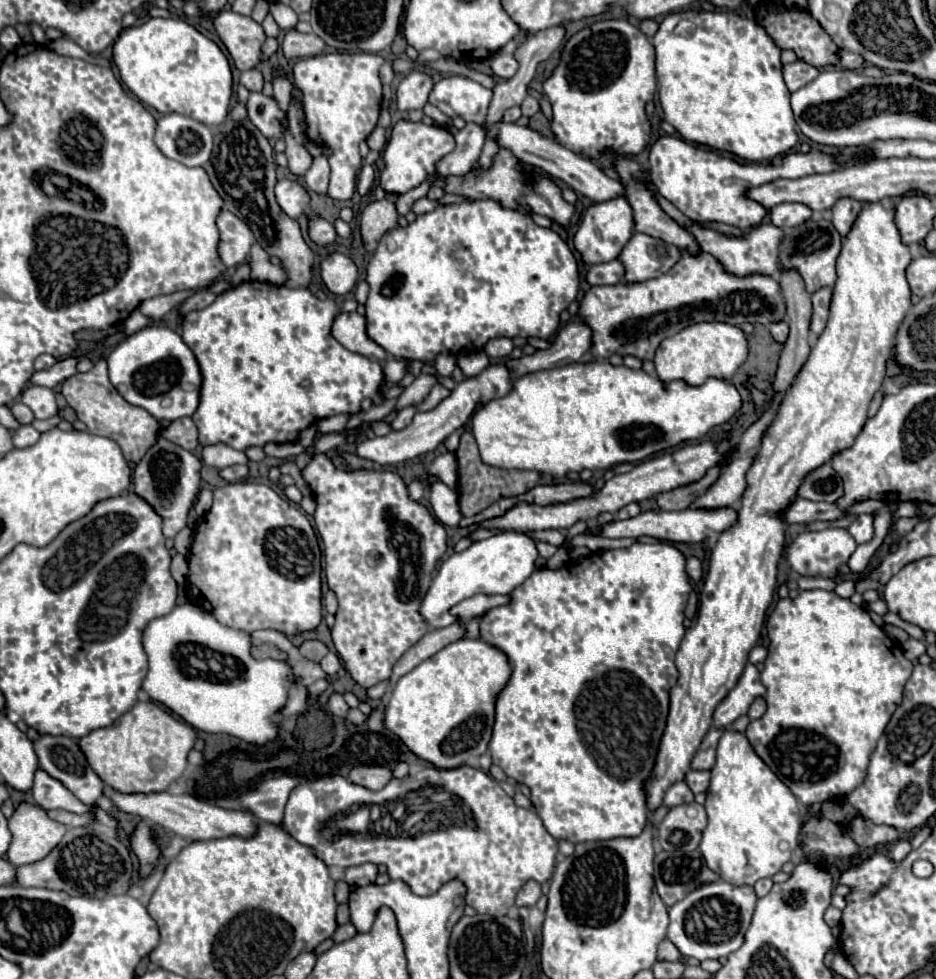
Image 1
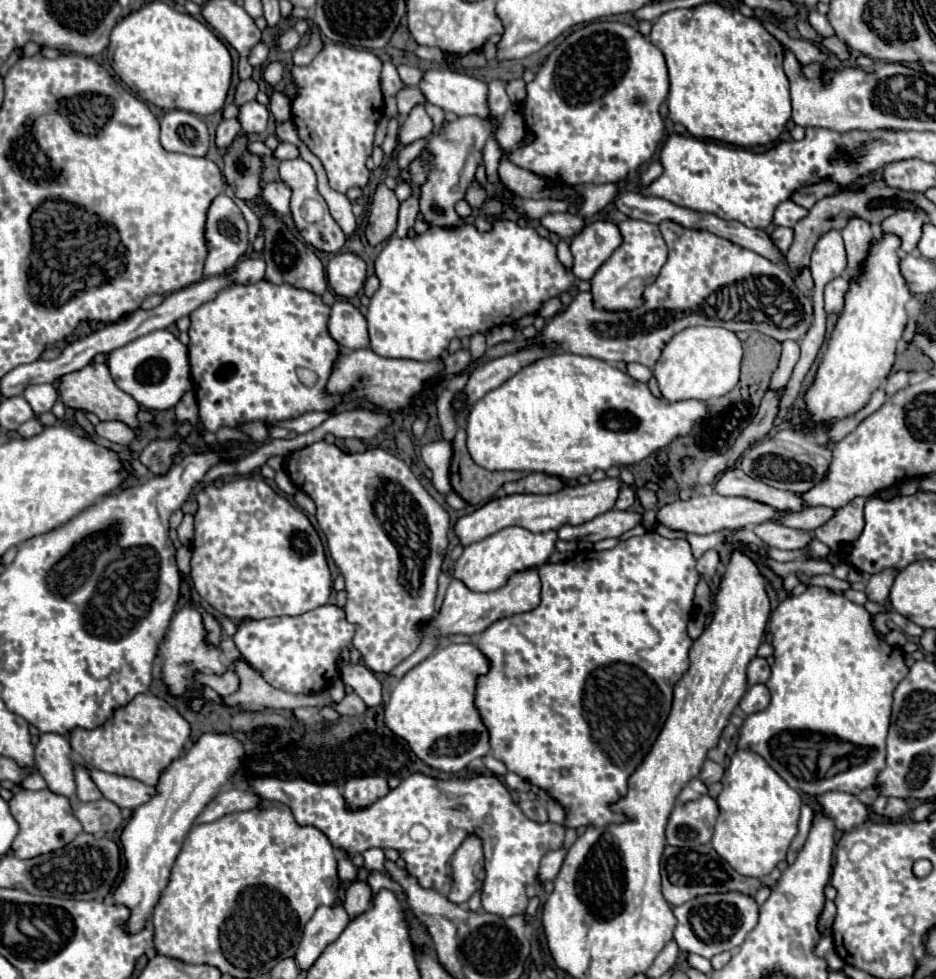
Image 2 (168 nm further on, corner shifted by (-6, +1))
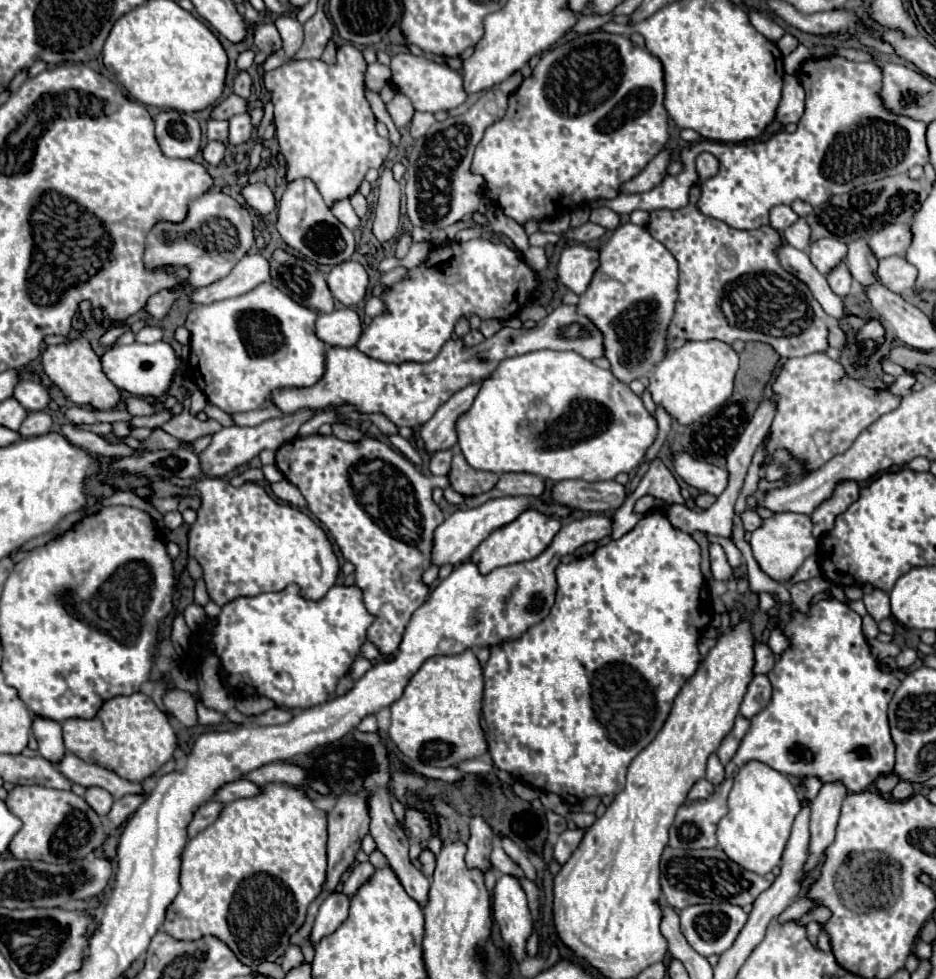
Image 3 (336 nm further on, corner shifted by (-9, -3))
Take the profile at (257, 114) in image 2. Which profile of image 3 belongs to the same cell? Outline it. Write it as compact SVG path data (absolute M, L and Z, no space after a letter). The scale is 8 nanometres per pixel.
M242 113L238 117L232 117L230 119L230 135L228 135L228 143L232 145L242 145L250 139L254 131L254 125L250 121L250 115L248 113Z

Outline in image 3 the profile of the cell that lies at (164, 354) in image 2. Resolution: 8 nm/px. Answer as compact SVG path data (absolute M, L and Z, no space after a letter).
M156 341L152 345L130 343L120 347L110 347L102 355L102 367L106 377L122 391L128 391L136 397L164 399L170 393L170 385L178 373L182 373L182 359L166 341Z

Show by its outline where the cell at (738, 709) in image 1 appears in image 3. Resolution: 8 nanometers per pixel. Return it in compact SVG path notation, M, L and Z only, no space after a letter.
M756 645L756 667L754 667L754 673L756 675L766 675L772 667L774 667L774 655L772 651L768 649L768 645Z

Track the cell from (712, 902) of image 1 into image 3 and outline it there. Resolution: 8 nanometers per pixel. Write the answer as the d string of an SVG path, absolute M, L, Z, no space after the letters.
M730 903L690 905L682 911L678 911L678 915L680 915L680 929L682 929L686 941L702 957L722 955L726 949L730 949L730 945L734 945L738 933L742 931L742 925L746 925L746 921L748 921L748 915L744 913L744 909L738 905L730 905Z

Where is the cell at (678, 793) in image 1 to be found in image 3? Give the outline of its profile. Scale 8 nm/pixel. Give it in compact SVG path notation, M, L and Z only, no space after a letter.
M700 779L700 781L690 789L688 799L690 799L690 801L696 801L696 799L708 799L712 791L714 791L714 785L712 785L710 781L706 781L706 779Z

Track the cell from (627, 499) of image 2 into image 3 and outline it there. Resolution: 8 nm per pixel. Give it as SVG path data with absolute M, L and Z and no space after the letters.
M560 481L558 485L552 487L552 499L556 503L568 505L568 507L584 511L584 513L612 513L626 501L626 489L624 489L624 485L620 485L616 481L596 481L596 483Z

